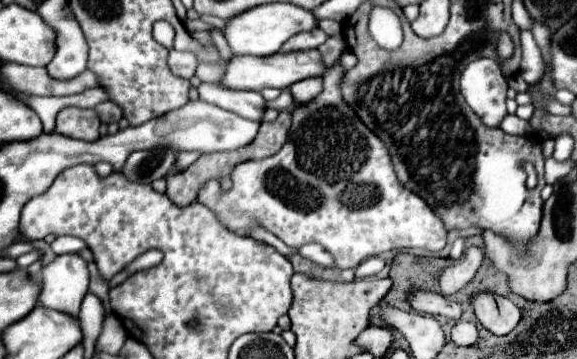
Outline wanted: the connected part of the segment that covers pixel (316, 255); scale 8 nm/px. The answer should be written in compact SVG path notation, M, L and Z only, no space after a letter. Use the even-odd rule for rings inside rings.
M310 243L302 246L299 253L306 259L324 267L334 267L332 255L323 249L318 243Z

